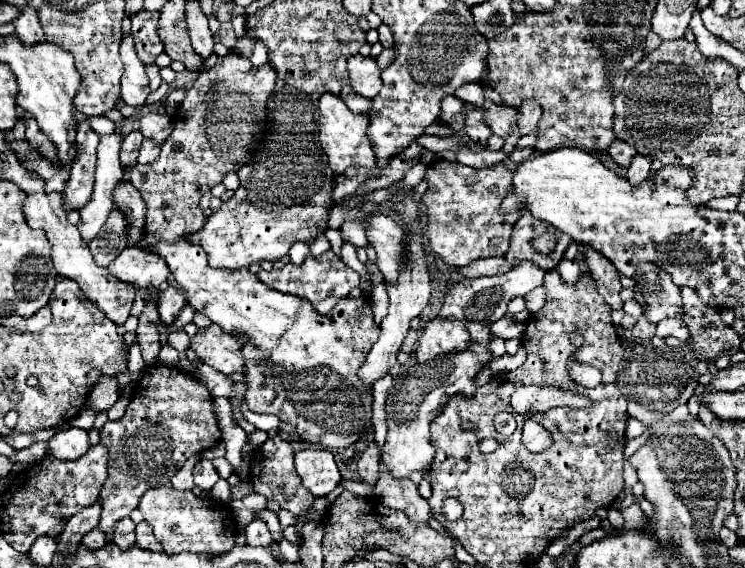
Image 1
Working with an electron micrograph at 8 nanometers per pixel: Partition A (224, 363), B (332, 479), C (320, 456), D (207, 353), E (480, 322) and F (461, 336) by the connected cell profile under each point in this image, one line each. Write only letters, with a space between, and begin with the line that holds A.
A D
B C
E
F

